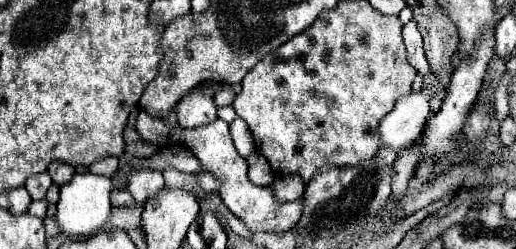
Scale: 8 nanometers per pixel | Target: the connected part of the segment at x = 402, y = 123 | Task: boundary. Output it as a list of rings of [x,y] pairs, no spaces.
[[[426,88],[418,94],[414,92],[400,98],[396,108],[388,112],[382,124],[378,126],[378,132],[382,136],[382,146],[392,150],[410,146],[422,134],[422,128],[430,116],[428,100],[430,94]]]

